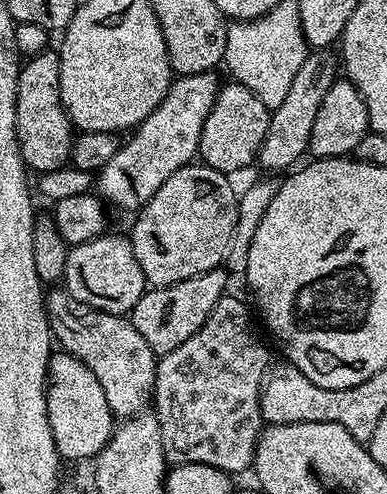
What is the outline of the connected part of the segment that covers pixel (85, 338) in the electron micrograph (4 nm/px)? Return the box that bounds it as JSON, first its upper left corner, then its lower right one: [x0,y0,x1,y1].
[45,289,157,417]

